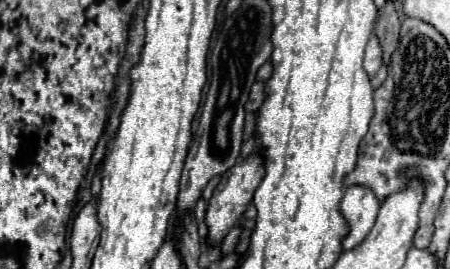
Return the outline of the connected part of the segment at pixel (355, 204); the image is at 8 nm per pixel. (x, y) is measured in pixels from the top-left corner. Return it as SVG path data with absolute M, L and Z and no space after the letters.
M351 186L345 190L341 200L341 214L347 222L347 236L341 240L343 250L353 250L363 238L367 236L367 230L375 224L377 212L379 212L379 200L369 188L363 186Z

